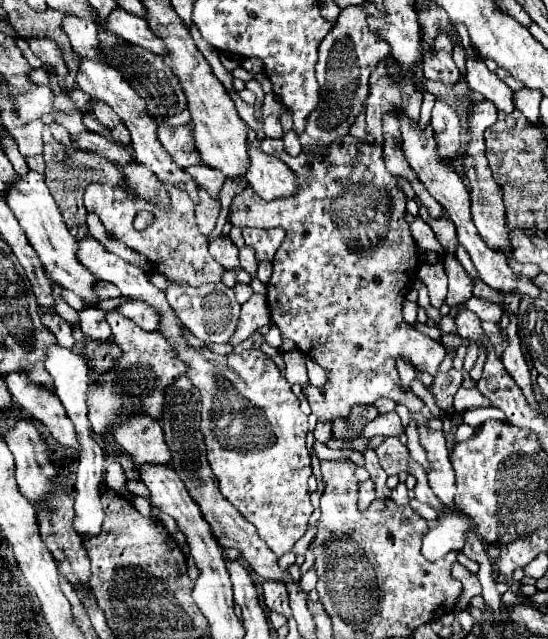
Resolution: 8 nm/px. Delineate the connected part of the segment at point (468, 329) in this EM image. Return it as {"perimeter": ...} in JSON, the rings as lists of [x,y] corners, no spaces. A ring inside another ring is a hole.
{"perimeter":[[[458,304],[458,314],[454,318],[456,322],[456,332],[462,336],[462,338],[472,338],[472,340],[478,340],[482,338],[484,342],[488,342],[482,326],[480,326],[480,318],[466,308],[466,304]]]}

